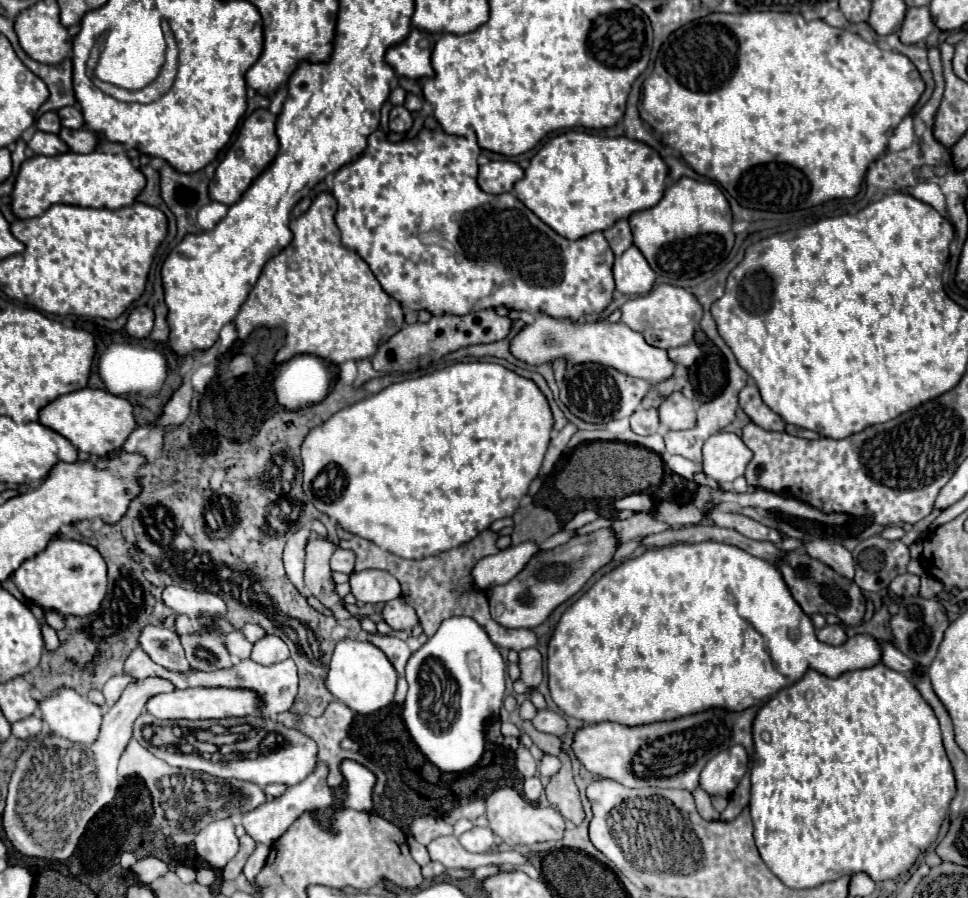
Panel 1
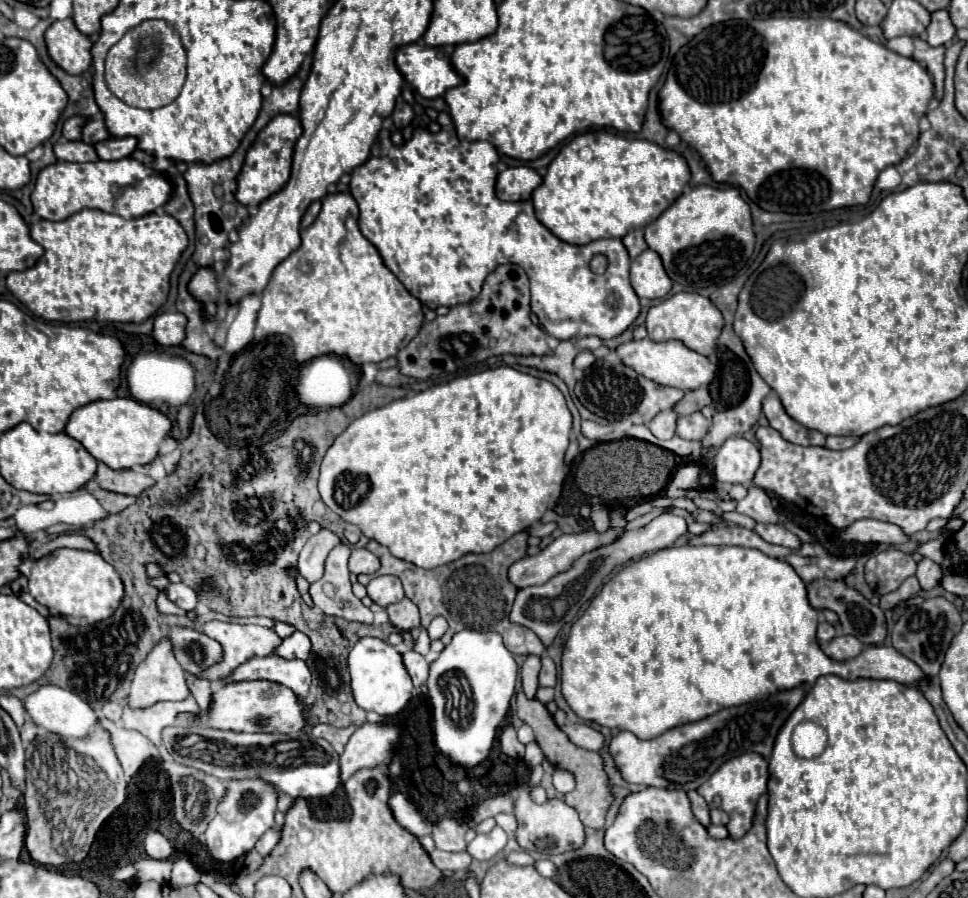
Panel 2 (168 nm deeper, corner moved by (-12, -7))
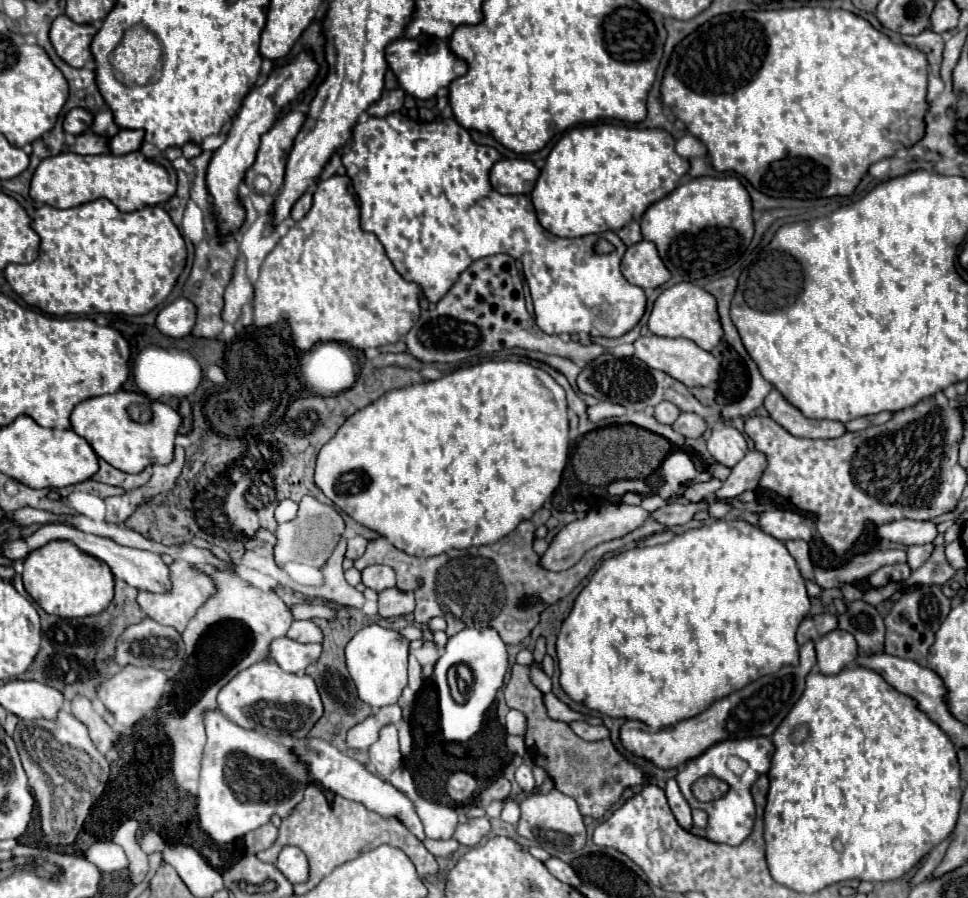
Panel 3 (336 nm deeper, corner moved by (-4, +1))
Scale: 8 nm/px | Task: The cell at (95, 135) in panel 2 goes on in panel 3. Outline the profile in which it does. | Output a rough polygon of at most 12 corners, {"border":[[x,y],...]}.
{"border":[[108,109],[94,115],[96,135],[116,135],[120,127]]}

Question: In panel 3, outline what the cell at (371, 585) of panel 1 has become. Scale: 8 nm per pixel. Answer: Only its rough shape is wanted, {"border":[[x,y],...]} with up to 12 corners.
{"border":[[370,565],[362,583],[380,593],[396,587],[396,575],[388,565]]}

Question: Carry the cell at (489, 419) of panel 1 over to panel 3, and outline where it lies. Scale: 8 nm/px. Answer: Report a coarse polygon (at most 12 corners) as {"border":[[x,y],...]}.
{"border":[[486,361],[384,393],[314,481],[400,551],[496,543],[560,485],[564,389]]}

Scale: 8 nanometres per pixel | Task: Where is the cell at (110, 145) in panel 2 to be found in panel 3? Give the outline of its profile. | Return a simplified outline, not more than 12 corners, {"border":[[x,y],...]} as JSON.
{"border":[[120,129],[108,149],[114,155],[138,151],[144,131]]}

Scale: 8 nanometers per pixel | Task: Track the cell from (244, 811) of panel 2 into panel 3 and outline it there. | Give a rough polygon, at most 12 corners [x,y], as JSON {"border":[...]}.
{"border":[[204,711],[196,815],[226,845],[310,781],[290,747]]}

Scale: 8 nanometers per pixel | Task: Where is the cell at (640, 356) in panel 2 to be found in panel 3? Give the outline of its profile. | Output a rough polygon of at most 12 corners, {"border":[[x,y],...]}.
{"border":[[644,335],[634,357],[686,387],[718,379],[720,361],[690,339]]}

